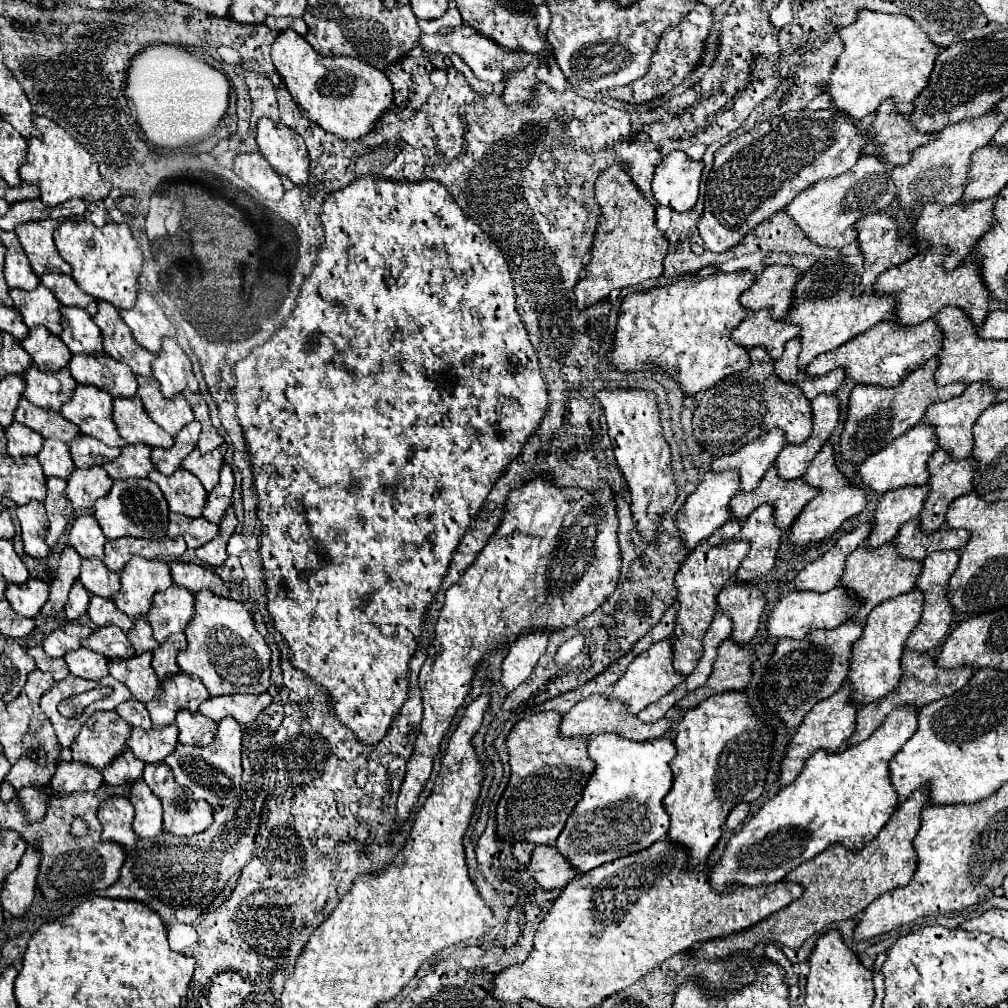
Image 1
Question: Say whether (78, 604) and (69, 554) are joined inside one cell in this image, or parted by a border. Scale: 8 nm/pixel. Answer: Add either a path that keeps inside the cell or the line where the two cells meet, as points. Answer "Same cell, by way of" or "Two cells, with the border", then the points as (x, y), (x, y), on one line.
Two cells, with the border (62, 616), (65, 605), (68, 603), (70, 590), (72, 589), (72, 586), (77, 581), (79, 581)

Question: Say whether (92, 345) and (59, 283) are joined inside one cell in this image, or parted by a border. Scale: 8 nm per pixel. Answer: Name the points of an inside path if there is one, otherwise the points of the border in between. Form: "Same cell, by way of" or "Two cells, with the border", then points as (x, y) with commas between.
Two cells, with the border (63, 307), (80, 307), (83, 308), (86, 312), (88, 312), (88, 314), (91, 314), (93, 317)

